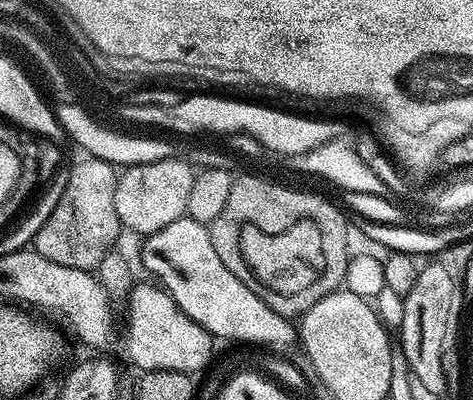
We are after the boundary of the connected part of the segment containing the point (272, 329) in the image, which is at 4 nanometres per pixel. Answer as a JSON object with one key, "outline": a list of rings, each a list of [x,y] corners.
{"outline":[[[186,215],[148,234],[144,241],[141,261],[146,271],[154,273],[161,288],[169,292],[180,309],[214,338],[226,337],[233,341],[229,343],[248,343],[253,347],[279,347],[275,345],[289,345],[295,341],[294,322],[268,309],[247,286],[231,275],[231,271],[227,271],[227,267],[223,267],[206,226]]]}

